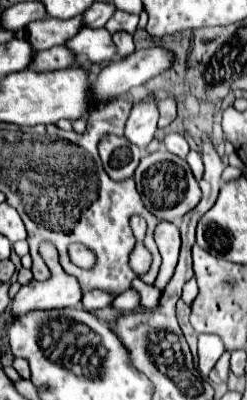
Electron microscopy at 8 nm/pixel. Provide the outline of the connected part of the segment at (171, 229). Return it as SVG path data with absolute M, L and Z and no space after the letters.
M161 221L157 225L157 231L155 231L155 241L159 245L159 253L163 257L163 263L161 263L161 269L159 269L159 275L153 283L153 287L157 289L163 289L173 271L175 271L175 265L177 265L177 257L179 257L179 245L181 245L181 237L179 237L179 229L169 223L169 221Z

